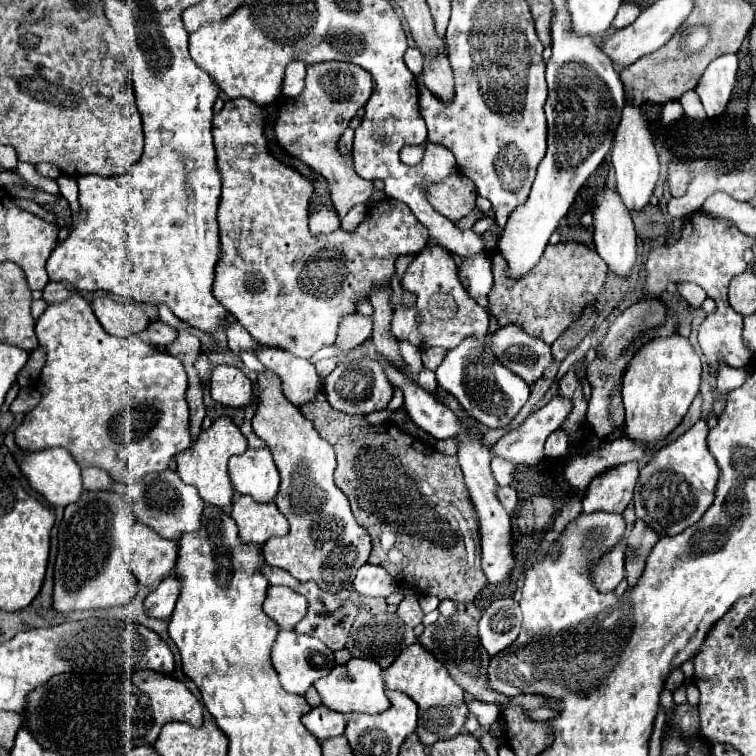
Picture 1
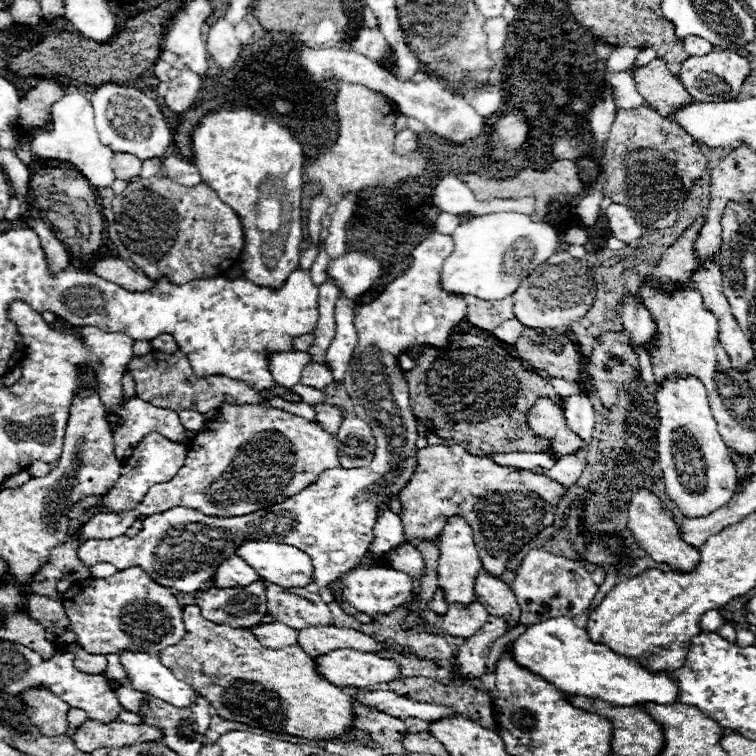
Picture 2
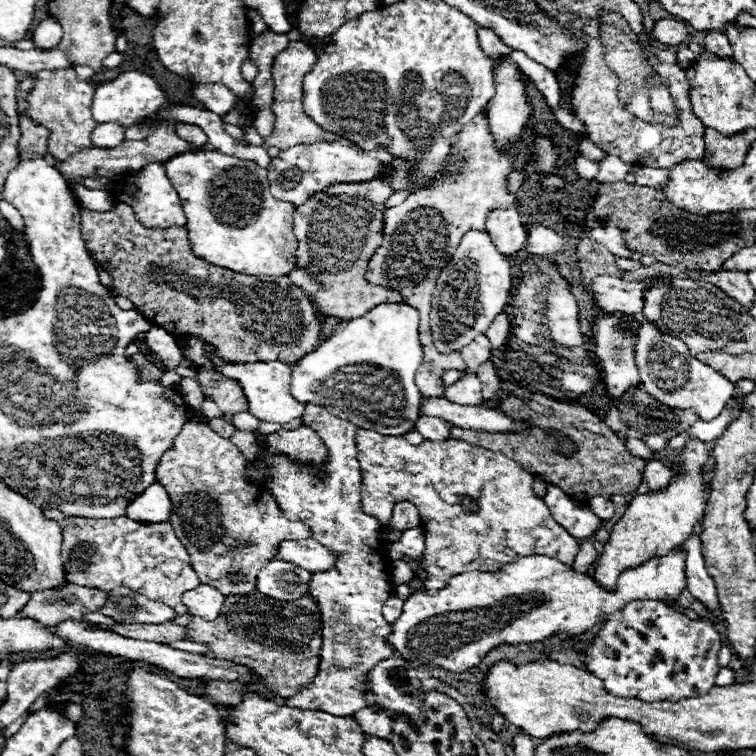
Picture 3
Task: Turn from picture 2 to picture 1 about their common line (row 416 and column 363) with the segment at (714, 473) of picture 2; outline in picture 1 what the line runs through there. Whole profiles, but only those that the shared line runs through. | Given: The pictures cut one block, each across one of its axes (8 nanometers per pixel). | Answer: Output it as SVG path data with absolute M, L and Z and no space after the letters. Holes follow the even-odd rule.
M350 658L346 664L332 668L330 674L320 678L314 686L322 698L322 704L326 708L342 712L342 714L350 714L350 712L380 714L390 708L390 700L384 692L382 668L378 662L368 660L368 658Z

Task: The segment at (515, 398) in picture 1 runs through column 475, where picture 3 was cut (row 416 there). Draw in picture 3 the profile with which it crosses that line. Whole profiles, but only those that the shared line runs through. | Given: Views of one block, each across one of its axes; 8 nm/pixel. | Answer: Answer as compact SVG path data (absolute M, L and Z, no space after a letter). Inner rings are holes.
M392 302L392 304L378 304L362 318L340 324L326 342L316 346L316 350L300 358L296 364L292 364L292 384L290 384L292 396L300 402L320 404L328 408L328 412L332 412L334 416L340 416L356 424L358 428L384 432L390 436L402 436L414 430L414 424L420 416L420 402L424 398L414 382L414 374L422 364L418 322L420 320L416 308L404 302Z

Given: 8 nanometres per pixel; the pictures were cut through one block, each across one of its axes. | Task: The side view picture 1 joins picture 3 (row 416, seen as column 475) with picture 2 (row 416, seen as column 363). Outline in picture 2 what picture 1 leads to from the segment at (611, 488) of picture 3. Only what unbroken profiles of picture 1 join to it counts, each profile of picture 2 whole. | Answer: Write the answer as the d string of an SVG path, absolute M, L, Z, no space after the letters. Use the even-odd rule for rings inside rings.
M454 332L444 348L426 346L414 362L416 366L404 374L410 390L410 408L414 416L422 420L430 432L436 432L438 438L454 440L450 444L464 446L466 452L478 456L486 456L494 452L544 452L548 448L548 440L538 438L528 428L526 412L534 404L536 396L548 394L556 400L560 400L560 396L544 378L528 370L520 360L512 358L504 348L480 336Z

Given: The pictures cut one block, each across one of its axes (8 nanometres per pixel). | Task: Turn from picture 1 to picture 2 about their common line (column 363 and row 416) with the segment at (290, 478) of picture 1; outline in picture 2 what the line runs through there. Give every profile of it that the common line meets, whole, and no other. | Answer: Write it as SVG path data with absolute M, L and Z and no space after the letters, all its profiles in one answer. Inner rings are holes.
M540 396L528 410L528 426L538 436L548 438L550 448L546 452L556 456L556 460L568 454L576 454L584 446L582 438L574 434L566 424L564 406L548 396Z

